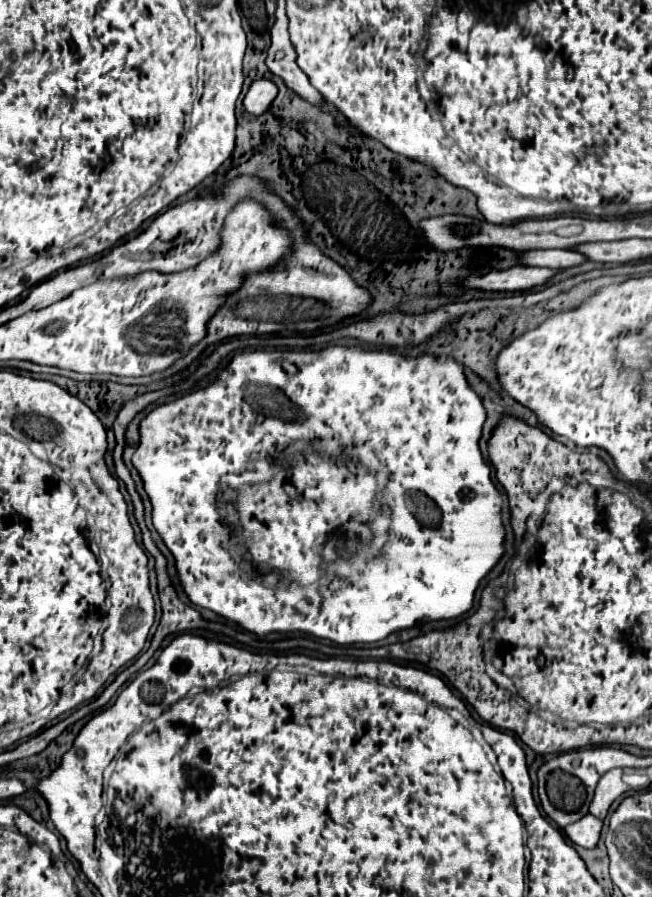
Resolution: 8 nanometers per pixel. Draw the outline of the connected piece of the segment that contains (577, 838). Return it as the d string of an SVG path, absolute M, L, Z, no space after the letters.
M584 815L584 819L580 819L578 823L572 823L564 829L564 833L568 835L568 839L574 845L586 847L586 849L594 849L600 841L600 833L602 833L602 821L594 815Z

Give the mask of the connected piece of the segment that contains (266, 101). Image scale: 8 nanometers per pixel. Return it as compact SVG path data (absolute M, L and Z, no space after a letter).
M258 79L250 85L246 97L244 97L244 107L248 113L252 115L262 115L270 109L272 101L278 95L278 87L274 85L274 81L268 79Z

